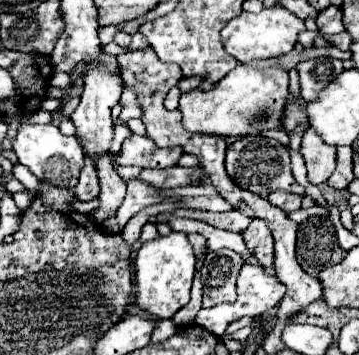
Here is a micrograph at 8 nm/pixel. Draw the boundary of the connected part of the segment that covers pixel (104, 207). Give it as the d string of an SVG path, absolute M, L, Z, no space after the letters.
M102 155L98 159L96 171L98 171L98 177L100 177L100 195L98 195L100 205L98 205L98 209L90 211L88 215L92 215L94 223L102 225L106 219L114 217L116 209L122 205L124 195L126 195L126 183L114 171L112 159L108 155Z

